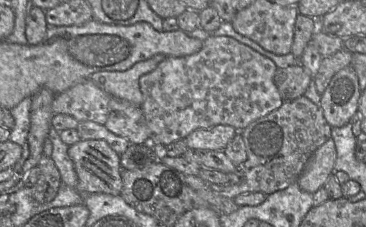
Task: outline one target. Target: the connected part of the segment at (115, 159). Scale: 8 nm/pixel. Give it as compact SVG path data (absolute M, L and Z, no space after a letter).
M80 140L69 146L80 194L106 193L120 195L122 170L120 155L105 140Z

